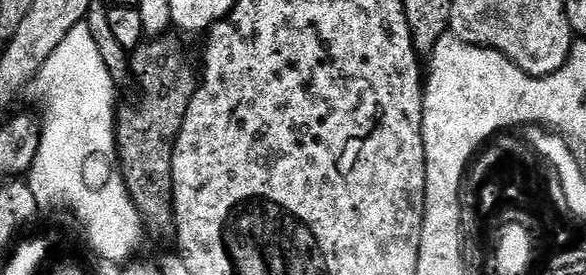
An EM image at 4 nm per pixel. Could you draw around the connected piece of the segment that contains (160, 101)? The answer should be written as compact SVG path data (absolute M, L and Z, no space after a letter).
M160 35L145 40L130 57L130 73L140 84L140 98L133 105L119 106L116 114L116 152L120 154L120 169L124 172L124 182L128 196L138 207L145 226L156 233L171 234L174 229L172 212L172 156L186 111L194 99L198 88L198 73L192 70L184 49L172 38L172 35Z

